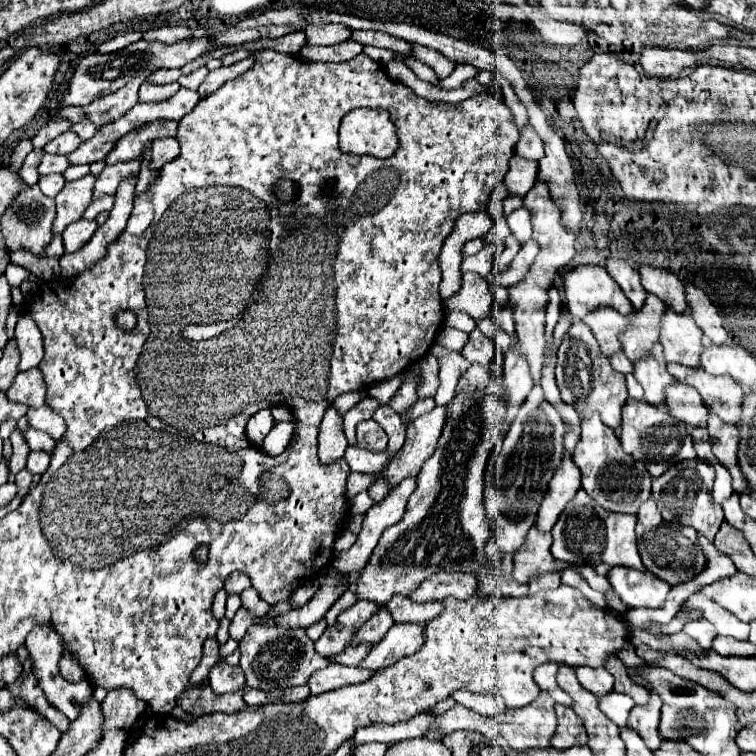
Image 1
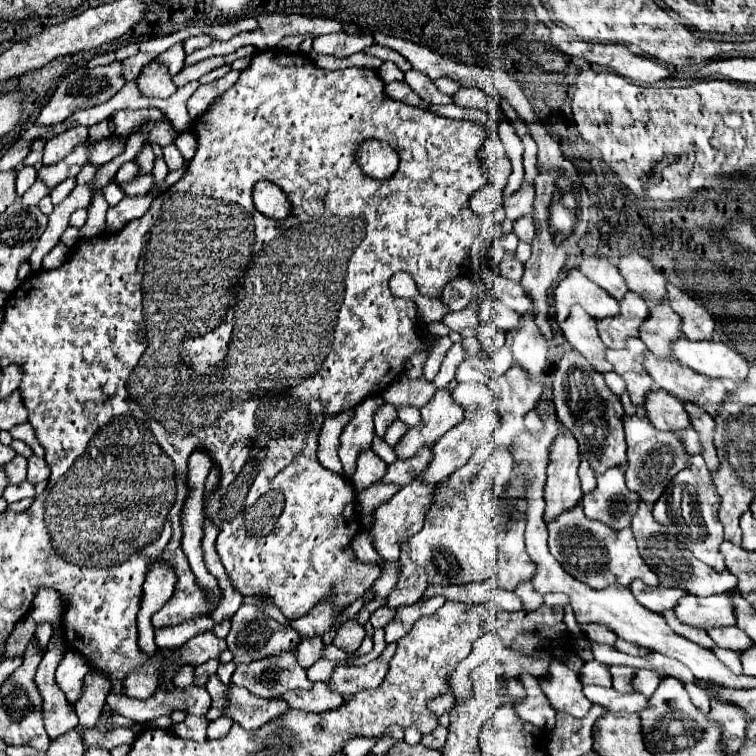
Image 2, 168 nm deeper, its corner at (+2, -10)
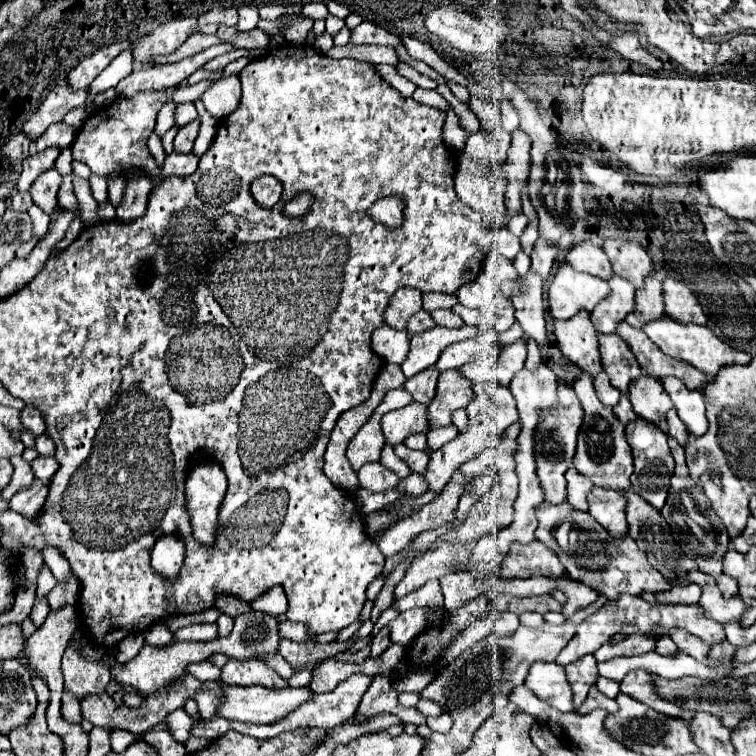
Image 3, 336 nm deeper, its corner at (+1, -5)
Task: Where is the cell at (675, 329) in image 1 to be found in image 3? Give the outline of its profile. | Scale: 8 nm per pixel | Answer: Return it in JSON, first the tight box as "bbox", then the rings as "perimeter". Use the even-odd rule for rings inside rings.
{"bbox":[632,277,664,327],"perimeter":[[[646,277],[644,289],[636,291],[636,309],[634,309],[634,319],[632,327],[642,327],[650,321],[656,321],[662,317],[664,311],[664,297],[662,297],[662,283],[654,277]]]}

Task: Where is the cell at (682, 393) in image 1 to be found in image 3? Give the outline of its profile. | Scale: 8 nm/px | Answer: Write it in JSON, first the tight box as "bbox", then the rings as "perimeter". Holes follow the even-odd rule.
{"bbox":[628,377,674,425],"perimeter":[[[638,377],[636,381],[632,381],[628,397],[636,415],[656,425],[666,421],[666,413],[674,409],[672,399],[656,377]]]}

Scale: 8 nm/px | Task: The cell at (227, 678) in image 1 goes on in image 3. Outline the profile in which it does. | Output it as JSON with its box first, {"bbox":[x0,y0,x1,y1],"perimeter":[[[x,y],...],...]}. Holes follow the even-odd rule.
{"bbox":[164,709,202,743],"perimeter":[[[176,709],[174,713],[170,713],[164,721],[166,721],[166,723],[168,723],[168,727],[172,729],[172,733],[174,733],[176,741],[180,741],[180,743],[186,743],[186,739],[190,737],[192,727],[202,723],[202,719],[200,719],[200,721],[196,721],[196,719],[192,719],[188,713],[182,713],[182,709]]]}

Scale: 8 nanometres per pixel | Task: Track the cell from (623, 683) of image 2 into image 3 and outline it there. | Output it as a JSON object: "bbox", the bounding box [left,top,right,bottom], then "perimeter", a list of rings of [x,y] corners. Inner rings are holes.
{"bbox":[620,669,696,719],"perimeter":[[[632,669],[628,671],[628,675],[620,681],[620,691],[638,699],[640,703],[646,703],[648,707],[664,713],[664,715],[670,715],[670,717],[686,717],[686,719],[692,719],[696,711],[680,711],[674,703],[668,703],[664,701],[658,693],[656,693],[656,685],[652,683],[652,677],[654,673],[646,671],[646,669]]]}

